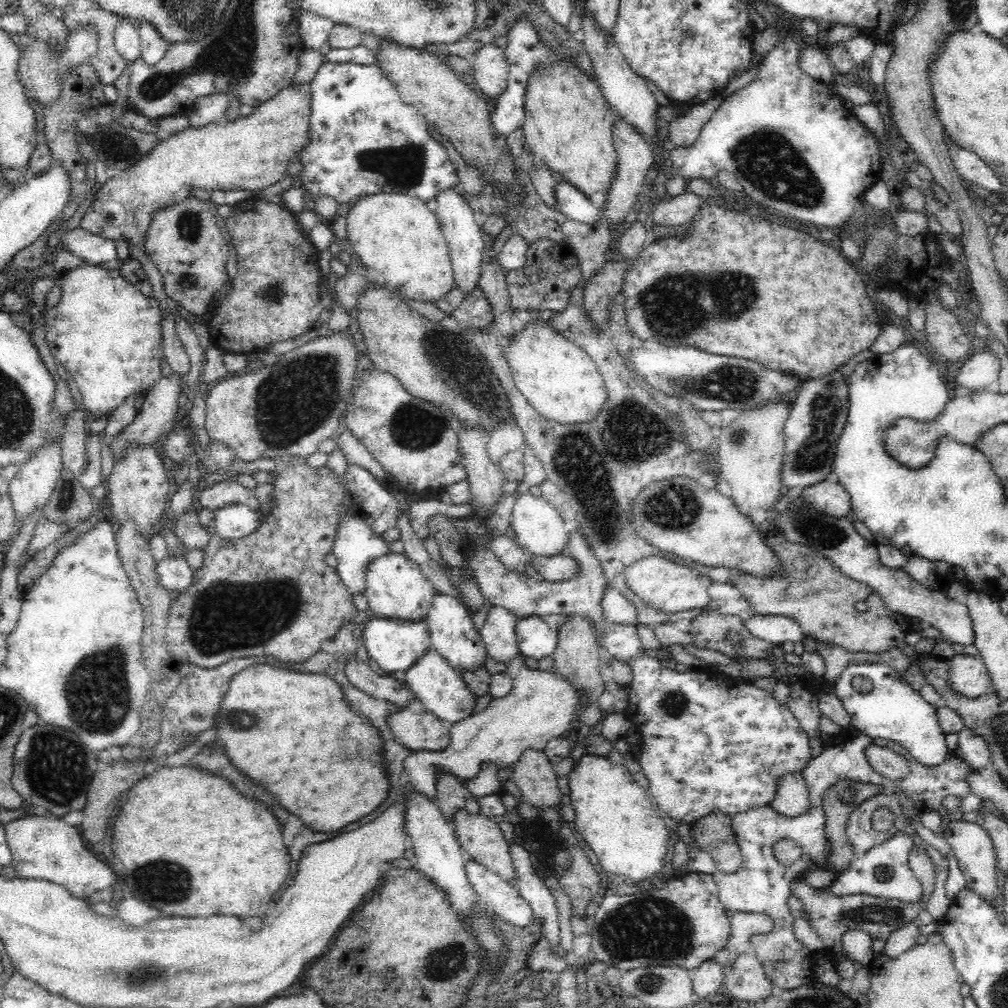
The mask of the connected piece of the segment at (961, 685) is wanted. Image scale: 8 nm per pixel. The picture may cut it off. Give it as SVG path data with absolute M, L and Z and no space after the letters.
M956 650L947 661L947 683L954 692L966 698L974 698L991 690L985 664L978 655L968 655Z

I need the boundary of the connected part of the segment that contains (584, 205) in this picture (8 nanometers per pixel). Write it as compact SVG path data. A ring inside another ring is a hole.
M559 179L555 184L555 208L569 219L592 224L602 218L601 210L594 207L590 197L584 196L573 184Z

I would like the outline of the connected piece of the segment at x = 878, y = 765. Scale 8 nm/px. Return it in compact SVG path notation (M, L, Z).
M870 744L863 752L870 766L883 777L898 780L909 773L908 761L892 749Z

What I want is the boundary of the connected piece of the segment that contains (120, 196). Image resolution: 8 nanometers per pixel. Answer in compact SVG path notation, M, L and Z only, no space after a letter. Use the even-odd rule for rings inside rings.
M294 84L260 103L248 117L184 129L182 134L159 140L132 168L122 172L122 178L114 176L98 190L96 202L86 210L81 227L105 239L142 244L152 214L188 199L196 188L257 193L276 184L286 176L288 163L296 161L300 148L308 142L309 98L308 86Z

